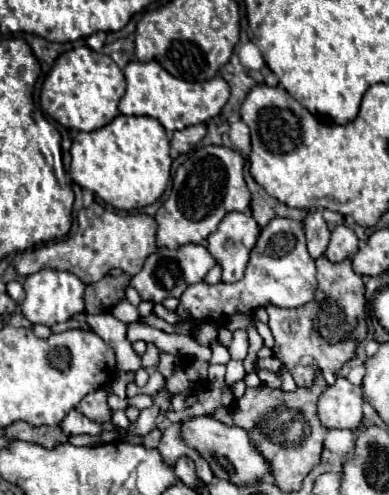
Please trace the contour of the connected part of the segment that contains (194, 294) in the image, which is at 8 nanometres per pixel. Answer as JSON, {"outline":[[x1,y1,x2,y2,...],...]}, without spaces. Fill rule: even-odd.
{"outline":[[274,218,268,226,262,228,260,238,258,238,256,246,250,252,250,262,246,266,244,278,234,282,234,284,198,282,196,286,188,286,188,290,180,296,180,304,176,308,176,314,178,314,176,324,214,322,214,320,228,318,228,316,234,316,234,314,252,314,256,308,270,306,270,304,278,306,278,308,298,308,298,306,304,306,304,304,314,300,316,288,318,288,316,264,314,264,314,260,310,258,310,254,306,250,306,236,304,236,304,230,302,230,302,222,290,220,290,218]]}

